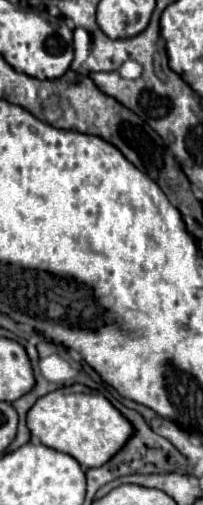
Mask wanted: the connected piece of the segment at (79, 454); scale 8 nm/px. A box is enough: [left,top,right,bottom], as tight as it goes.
[26,383,134,469]

